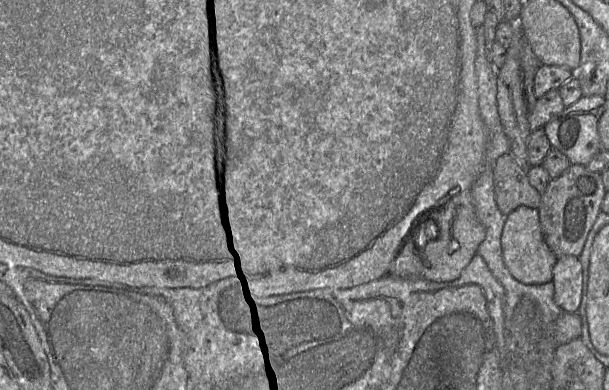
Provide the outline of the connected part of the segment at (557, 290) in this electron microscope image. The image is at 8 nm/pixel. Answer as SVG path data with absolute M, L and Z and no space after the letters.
M558 257L553 267L554 302L563 312L576 313L582 294L582 265L579 257Z

